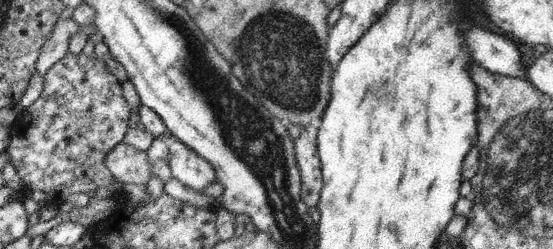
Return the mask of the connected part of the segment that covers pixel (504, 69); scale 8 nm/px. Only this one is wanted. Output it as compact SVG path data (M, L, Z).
M469 28L463 34L465 48L471 61L477 63L487 72L501 76L526 78L525 70L519 64L517 43L507 39L501 32L488 32L483 28Z

